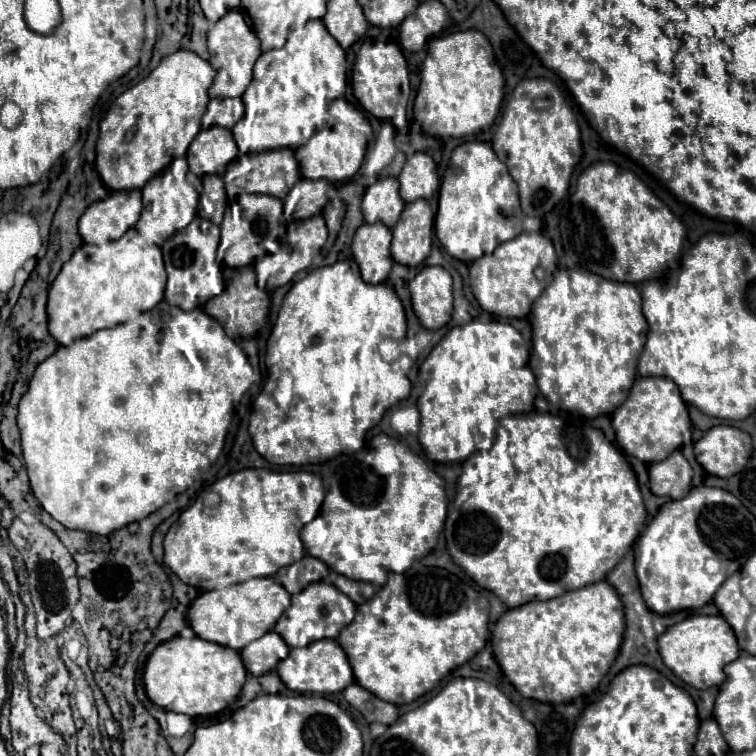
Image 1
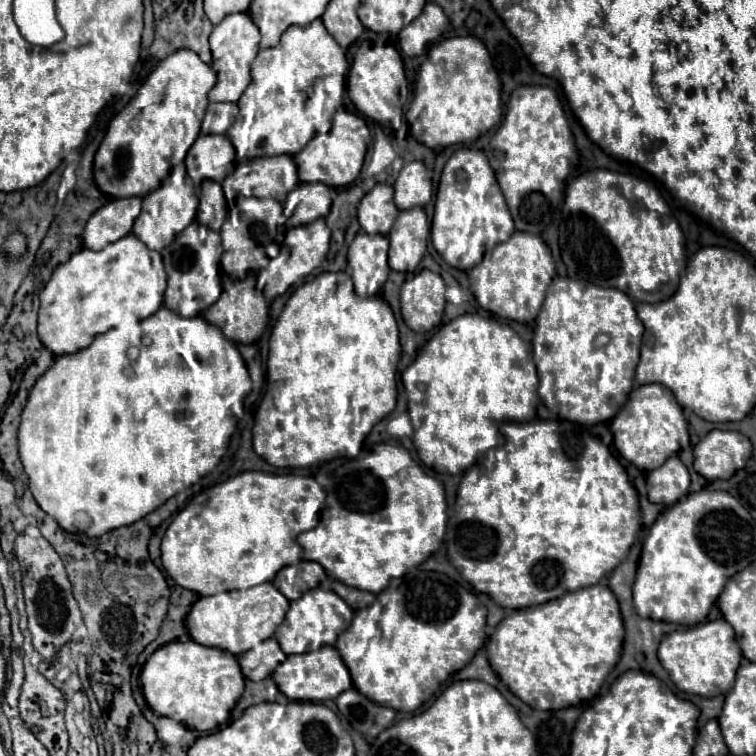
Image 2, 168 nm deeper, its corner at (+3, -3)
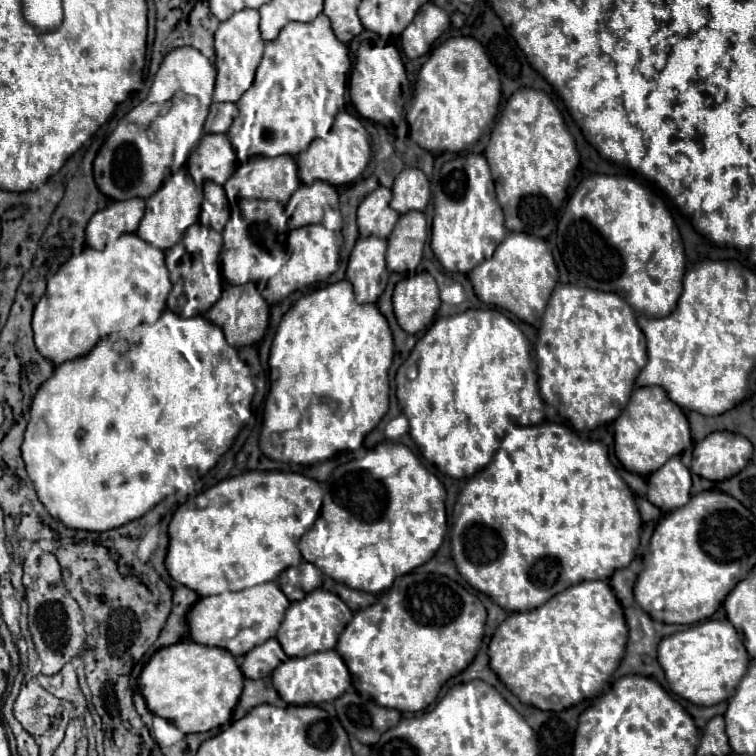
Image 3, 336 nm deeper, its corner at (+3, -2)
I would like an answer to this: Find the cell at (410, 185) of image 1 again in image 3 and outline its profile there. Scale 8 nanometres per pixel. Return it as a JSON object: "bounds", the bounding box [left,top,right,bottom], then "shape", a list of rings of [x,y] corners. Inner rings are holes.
{"bounds":[390,168,430,214],"shape":[[[404,168],[392,186],[392,202],[390,206],[398,214],[406,214],[412,210],[424,212],[430,200],[430,182],[420,168]]]}

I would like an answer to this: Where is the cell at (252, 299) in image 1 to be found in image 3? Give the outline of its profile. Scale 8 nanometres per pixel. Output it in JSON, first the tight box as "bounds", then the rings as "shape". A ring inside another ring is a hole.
{"bounds":[206,284,270,348],"shape":[[[244,284],[244,286],[224,288],[222,298],[206,312],[206,318],[224,330],[230,346],[242,348],[242,346],[252,346],[256,342],[260,342],[260,338],[264,336],[266,326],[268,326],[268,312],[270,312],[270,306],[260,296],[256,286]]]}

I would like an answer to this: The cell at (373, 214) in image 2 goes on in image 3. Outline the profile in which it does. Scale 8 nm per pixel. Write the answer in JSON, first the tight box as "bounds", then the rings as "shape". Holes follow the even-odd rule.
{"bounds":[356,188,398,238],"shape":[[[376,188],[372,194],[368,194],[356,212],[356,224],[362,238],[366,236],[378,236],[388,238],[394,230],[394,224],[398,222],[398,212],[390,208],[392,192],[390,188]]]}

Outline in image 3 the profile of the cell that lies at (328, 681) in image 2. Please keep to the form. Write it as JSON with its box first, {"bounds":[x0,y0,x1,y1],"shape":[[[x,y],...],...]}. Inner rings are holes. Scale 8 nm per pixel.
{"bounds":[272,650,350,704],"shape":[[[336,650],[314,652],[304,658],[288,658],[274,670],[272,684],[288,704],[320,704],[340,698],[350,688],[350,672]]]}

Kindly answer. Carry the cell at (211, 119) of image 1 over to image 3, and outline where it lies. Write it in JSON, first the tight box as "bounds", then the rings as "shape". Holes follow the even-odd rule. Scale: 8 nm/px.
{"bounds":[204,102,236,133],"shape":[[[222,102],[222,104],[212,104],[210,114],[204,124],[204,133],[226,133],[232,120],[236,116],[236,104],[232,102]]]}

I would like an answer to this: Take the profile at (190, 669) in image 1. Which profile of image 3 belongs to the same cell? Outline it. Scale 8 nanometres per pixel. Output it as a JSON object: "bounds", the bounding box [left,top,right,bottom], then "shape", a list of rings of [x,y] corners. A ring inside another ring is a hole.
{"bounds":[138,640,244,734],"shape":[[[184,640],[160,648],[145,664],[138,684],[152,714],[170,720],[180,732],[192,734],[208,732],[230,722],[232,710],[242,694],[244,676],[228,650]]]}

